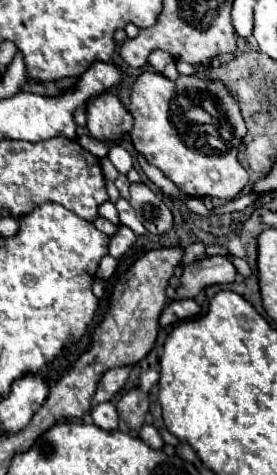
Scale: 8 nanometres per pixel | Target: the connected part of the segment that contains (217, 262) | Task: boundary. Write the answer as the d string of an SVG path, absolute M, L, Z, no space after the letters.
M211 256L199 262L185 266L181 276L181 288L177 290L179 298L195 298L197 292L201 292L205 286L229 284L237 276L237 268L227 256Z

